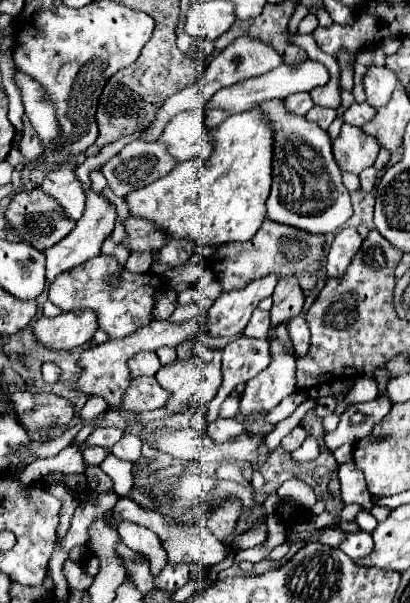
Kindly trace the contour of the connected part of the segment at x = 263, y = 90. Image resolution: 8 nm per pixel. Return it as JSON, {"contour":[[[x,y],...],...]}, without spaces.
{"contour":[[[303,60],[299,64],[293,64],[293,66],[287,66],[287,64],[281,64],[279,68],[271,70],[271,72],[265,72],[261,76],[255,76],[255,78],[249,78],[249,80],[243,80],[239,84],[233,84],[229,88],[223,88],[219,90],[205,106],[207,110],[207,122],[217,126],[221,124],[227,116],[231,114],[239,114],[239,112],[245,112],[245,110],[251,110],[255,108],[257,104],[265,102],[265,100],[273,100],[273,98],[287,98],[289,94],[297,94],[297,92],[311,92],[313,88],[317,86],[325,86],[329,82],[329,70],[315,62],[315,60]]]}

